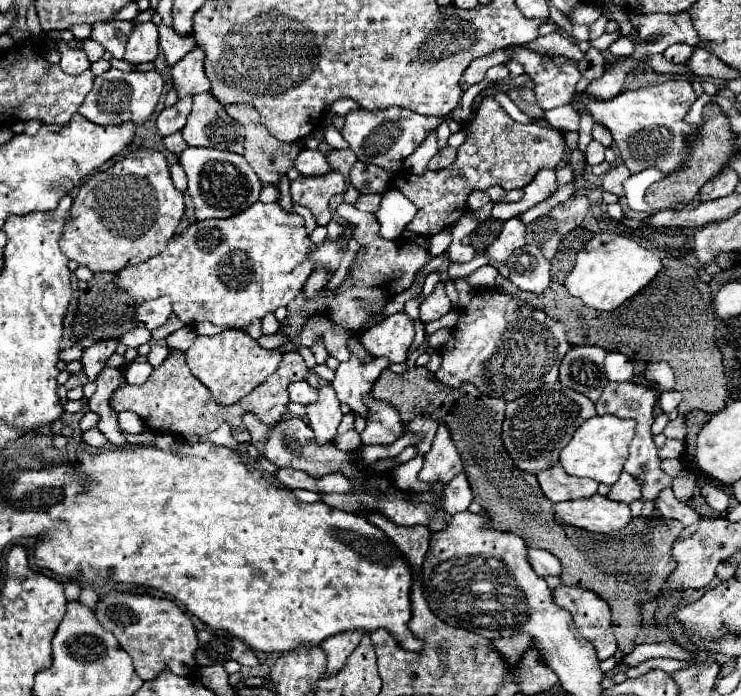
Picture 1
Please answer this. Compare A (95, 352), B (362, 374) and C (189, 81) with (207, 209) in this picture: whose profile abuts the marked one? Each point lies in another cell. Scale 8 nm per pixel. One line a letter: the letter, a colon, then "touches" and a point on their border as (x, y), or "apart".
A: apart
B: apart
C: apart

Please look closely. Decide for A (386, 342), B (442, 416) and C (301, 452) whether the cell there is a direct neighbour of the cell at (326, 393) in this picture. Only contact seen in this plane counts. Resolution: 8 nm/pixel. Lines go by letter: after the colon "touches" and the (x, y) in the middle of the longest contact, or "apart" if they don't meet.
A: apart
B: apart
C: touches (313, 435)

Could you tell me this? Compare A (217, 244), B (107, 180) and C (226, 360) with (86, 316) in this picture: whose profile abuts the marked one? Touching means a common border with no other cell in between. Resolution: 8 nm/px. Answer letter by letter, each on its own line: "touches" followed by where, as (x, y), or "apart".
A: touches (124, 290)
B: touches (105, 271)
C: apart

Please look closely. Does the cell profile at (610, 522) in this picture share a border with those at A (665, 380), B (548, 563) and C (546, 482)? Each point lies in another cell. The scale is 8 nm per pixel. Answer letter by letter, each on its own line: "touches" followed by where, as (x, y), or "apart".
A: apart
B: apart
C: touches (576, 498)

